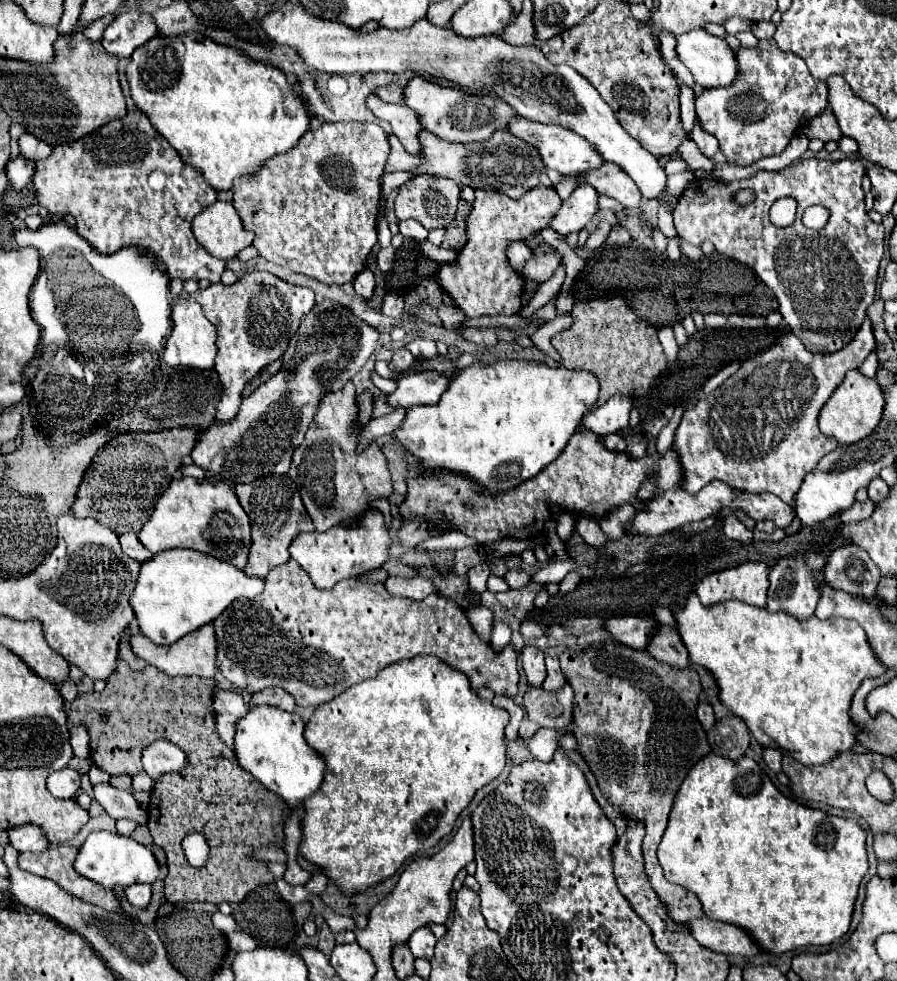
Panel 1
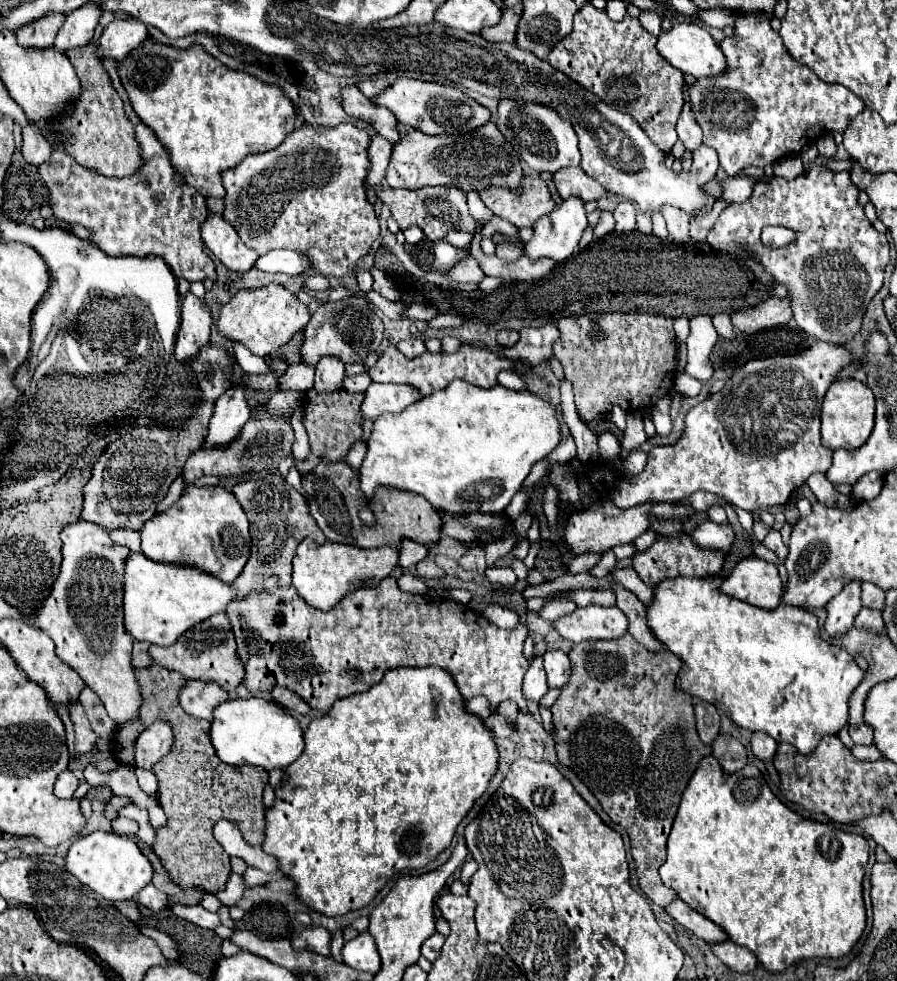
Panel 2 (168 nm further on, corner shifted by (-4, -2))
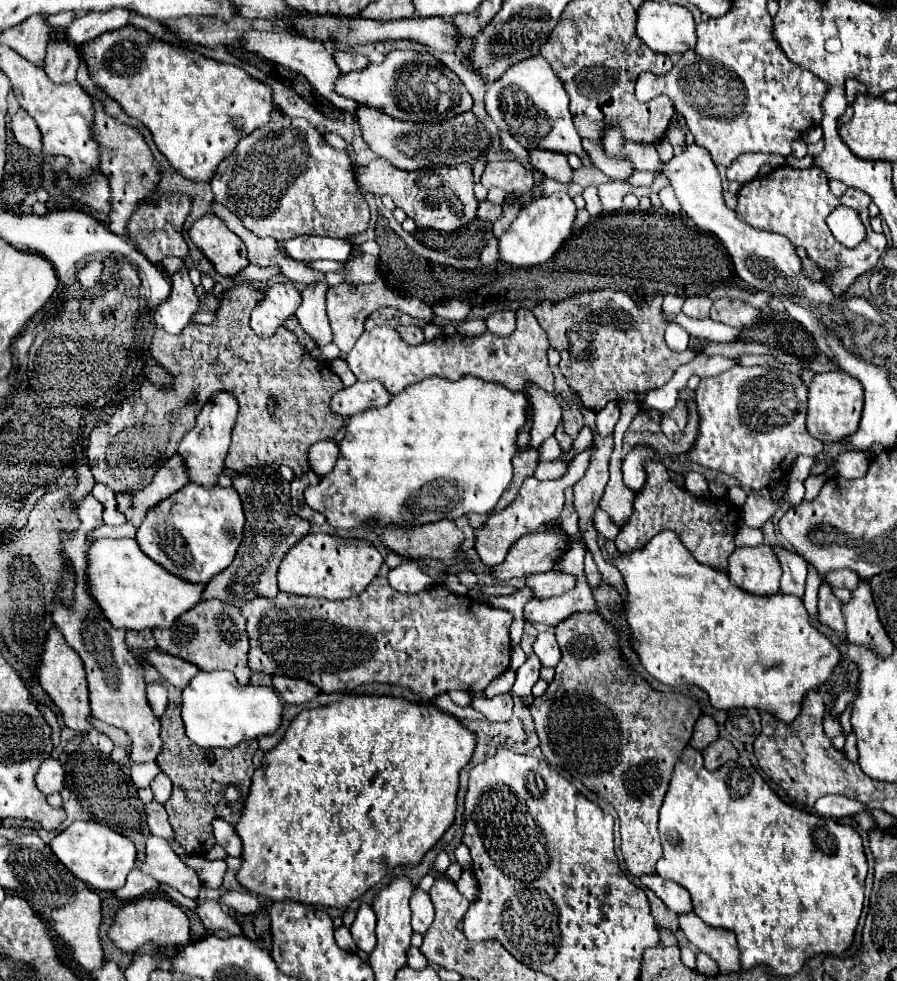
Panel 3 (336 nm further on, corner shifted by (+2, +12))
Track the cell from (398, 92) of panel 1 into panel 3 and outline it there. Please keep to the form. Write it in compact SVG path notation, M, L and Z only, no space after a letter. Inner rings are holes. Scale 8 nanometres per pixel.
M335 50L333 58L339 66L341 72L353 72L353 70L361 70L365 68L365 64L369 64L369 58L363 54L355 54L355 52L345 52L345 50Z

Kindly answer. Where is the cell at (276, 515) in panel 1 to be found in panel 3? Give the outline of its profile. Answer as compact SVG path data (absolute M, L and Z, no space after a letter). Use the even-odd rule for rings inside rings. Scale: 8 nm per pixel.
M271 466L253 468L245 474L237 474L233 478L233 488L243 500L243 508L247 516L245 536L233 564L223 572L219 572L215 578L211 578L211 582L205 586L203 600L217 598L221 602L241 608L245 602L257 596L265 596L265 598L277 596L279 564L285 558L287 550L295 546L305 534L309 534L311 524L293 512L289 482L279 474L279 470Z

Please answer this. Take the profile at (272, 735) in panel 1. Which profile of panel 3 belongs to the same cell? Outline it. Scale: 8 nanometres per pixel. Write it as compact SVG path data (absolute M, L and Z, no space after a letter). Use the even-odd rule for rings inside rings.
M197 672L181 694L187 738L201 748L233 748L243 740L271 734L281 724L283 704L269 686L241 686L231 672Z

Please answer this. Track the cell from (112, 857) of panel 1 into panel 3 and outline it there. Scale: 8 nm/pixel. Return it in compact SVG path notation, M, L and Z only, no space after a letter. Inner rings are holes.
M73 822L51 840L53 854L93 890L117 890L125 884L127 874L135 868L135 846L129 838L97 822Z

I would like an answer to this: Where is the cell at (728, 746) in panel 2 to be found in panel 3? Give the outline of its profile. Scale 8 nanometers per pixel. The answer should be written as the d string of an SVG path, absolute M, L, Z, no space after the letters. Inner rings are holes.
M719 738L717 742L713 742L711 746L707 746L703 750L703 758L705 758L705 768L709 772L715 772L719 766L723 766L725 762L729 760L737 760L737 750L735 746L725 740L725 738Z

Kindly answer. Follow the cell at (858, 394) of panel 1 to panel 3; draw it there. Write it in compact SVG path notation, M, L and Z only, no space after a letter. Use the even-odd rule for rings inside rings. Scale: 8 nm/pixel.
M845 372L815 374L807 386L807 432L823 444L841 442L859 428L863 410L863 388Z

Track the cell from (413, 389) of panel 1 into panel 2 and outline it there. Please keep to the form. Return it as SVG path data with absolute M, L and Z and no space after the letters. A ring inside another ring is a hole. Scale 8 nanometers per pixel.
M371 384L367 388L365 400L361 404L361 412L365 418L375 420L385 412L401 412L411 402L421 400L423 394L415 390L415 386L405 384Z

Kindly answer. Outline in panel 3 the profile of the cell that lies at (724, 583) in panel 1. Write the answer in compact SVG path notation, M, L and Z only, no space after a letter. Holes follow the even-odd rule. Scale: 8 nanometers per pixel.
M761 544L761 546L755 546L755 548L747 548L747 546L741 546L741 548L735 548L735 552L729 556L729 580L751 592L751 594L777 594L779 592L779 578L781 578L781 564L777 560L777 554L773 552L771 546L767 544Z

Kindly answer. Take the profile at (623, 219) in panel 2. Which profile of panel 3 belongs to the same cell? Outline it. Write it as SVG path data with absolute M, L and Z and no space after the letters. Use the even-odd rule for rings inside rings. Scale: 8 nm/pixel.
M635 172L629 180L629 184L633 186L651 186L655 180L655 174L653 172Z

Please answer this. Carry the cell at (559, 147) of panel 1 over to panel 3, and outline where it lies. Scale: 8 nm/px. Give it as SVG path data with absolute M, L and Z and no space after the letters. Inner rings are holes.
M531 56L529 60L513 64L513 68L509 68L501 80L493 82L487 88L485 106L493 124L509 132L521 146L543 148L561 154L575 152L583 160L583 164L589 166L591 160L583 150L581 138L571 120L569 94L543 56Z

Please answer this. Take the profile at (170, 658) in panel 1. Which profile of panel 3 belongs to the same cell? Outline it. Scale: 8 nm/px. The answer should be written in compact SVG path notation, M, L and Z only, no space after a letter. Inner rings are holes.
M207 600L195 604L191 610L181 614L171 628L153 630L153 636L157 640L159 650L191 662L199 670L229 670L237 676L239 684L249 684L249 636L245 624L247 620L239 608L231 604L221 604L221 600Z

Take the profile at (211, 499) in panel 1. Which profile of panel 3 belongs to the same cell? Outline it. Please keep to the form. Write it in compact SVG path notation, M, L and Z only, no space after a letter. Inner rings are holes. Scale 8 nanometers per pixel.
M189 482L185 488L161 500L161 504L147 512L135 540L141 550L167 572L181 576L187 582L207 584L233 562L243 540L243 524L243 502L235 488L205 488Z

